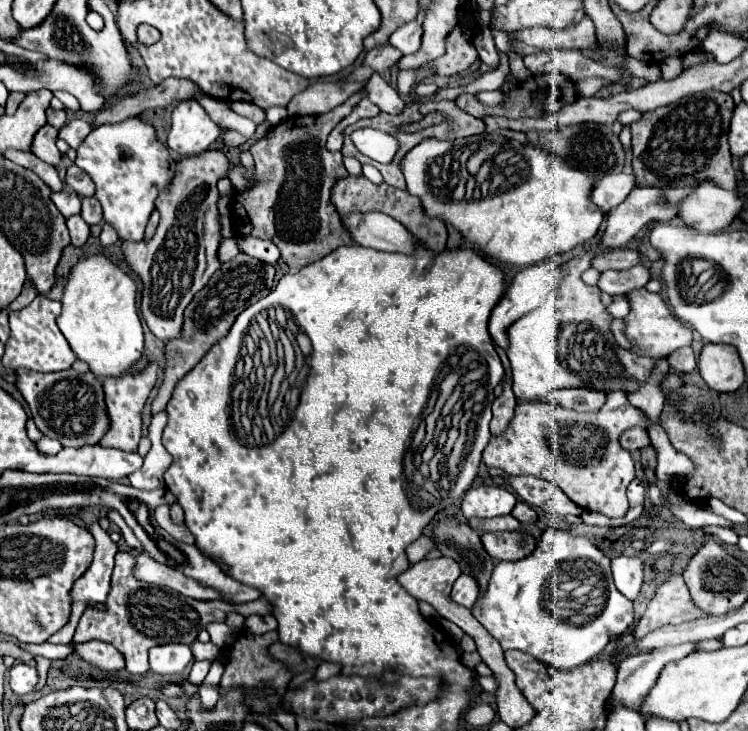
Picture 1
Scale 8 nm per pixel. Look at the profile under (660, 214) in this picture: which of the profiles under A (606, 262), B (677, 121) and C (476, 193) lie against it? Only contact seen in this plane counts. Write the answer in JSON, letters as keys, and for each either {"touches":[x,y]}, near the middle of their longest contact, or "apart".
{"A":{"touches":[614,247]},"B":{"touches":[674,186]},"C":{"touches":[619,204]}}

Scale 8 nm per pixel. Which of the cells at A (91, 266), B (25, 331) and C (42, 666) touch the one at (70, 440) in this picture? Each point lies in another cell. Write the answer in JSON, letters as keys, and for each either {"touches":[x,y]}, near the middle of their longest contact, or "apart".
{"A":{"touches":[95,375]},"B":{"touches":[42,371]},"C":"apart"}

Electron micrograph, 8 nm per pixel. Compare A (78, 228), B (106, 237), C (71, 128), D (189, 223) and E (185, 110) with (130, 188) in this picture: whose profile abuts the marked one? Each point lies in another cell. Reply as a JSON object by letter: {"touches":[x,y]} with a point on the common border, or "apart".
{"A":"apart","B":{"touches":[113,227]},"C":{"touches":[84,139]},"D":{"touches":[168,183]},"E":{"touches":[169,149]}}

